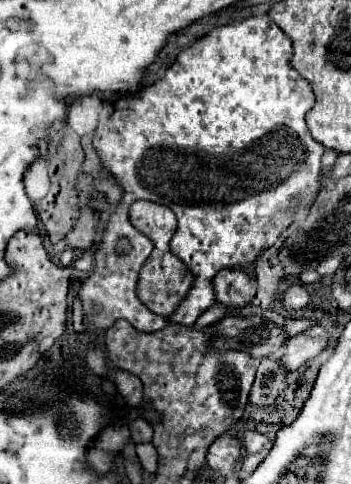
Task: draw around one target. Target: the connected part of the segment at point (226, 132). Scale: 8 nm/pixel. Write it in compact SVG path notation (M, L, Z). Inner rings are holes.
M250 16L250 18L244 18L240 22L232 22L232 24L226 24L226 26L218 26L214 30L210 30L206 36L198 38L192 46L188 46L186 50L182 50L178 54L178 58L174 60L174 64L166 70L164 78L160 78L158 82L154 82L152 86L144 86L140 90L140 94L130 94L130 96L118 96L116 100L108 100L106 102L106 110L102 114L102 120L94 132L94 146L102 158L102 162L108 166L108 170L116 176L116 180L122 184L124 188L124 198L122 198L122 204L118 210L112 210L110 206L106 206L106 210L110 212L110 224L96 248L96 268L94 272L82 282L82 288L78 292L82 304L84 304L84 318L92 324L92 328L110 328L114 320L118 318L126 318L136 330L140 332L156 332L156 330L162 330L166 326L172 326L172 324L184 324L184 326L192 326L196 322L196 318L214 304L214 286L212 286L212 278L216 272L220 272L222 268L232 268L232 266L246 266L250 262L254 262L258 258L258 254L266 248L270 248L276 240L278 240L278 234L282 234L280 230L288 228L294 220L294 214L296 210L290 208L290 198L292 196L304 196L300 198L302 200L302 206L310 206L314 202L314 196L318 192L318 178L320 178L320 172L322 172L322 154L324 154L324 146L320 142L316 142L312 136L310 136L310 130L306 126L306 112L314 106L314 92L312 92L312 86L310 82L306 82L306 78L292 66L292 56L294 56L294 48L292 48L292 42L290 38L268 18L268 16ZM136 200L152 200L152 202L158 202L158 204L164 204L164 206L170 206L172 212L176 214L178 218L178 228L170 240L170 252L180 258L184 262L186 268L190 268L192 276L194 276L194 284L190 288L190 292L186 294L186 298L182 300L182 304L174 310L174 314L170 318L166 316L158 316L154 314L152 310L148 310L146 304L142 304L138 300L138 278L140 278L140 270L142 270L142 264L146 262L146 258L150 256L152 248L154 248L154 242L144 236L142 232L138 232L132 222L128 220L128 210L132 206L132 202ZM122 236L128 236L130 242L132 242L132 250L130 252L118 252L116 250L116 242L118 238Z

